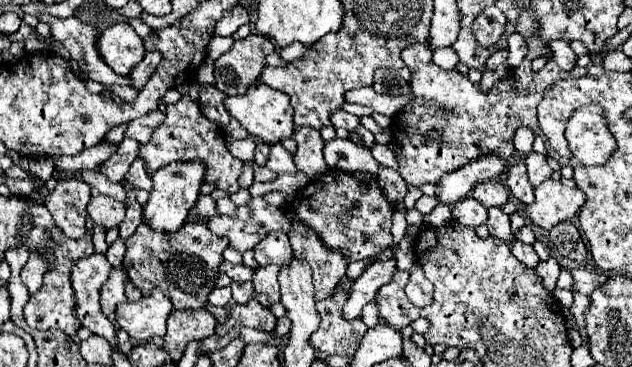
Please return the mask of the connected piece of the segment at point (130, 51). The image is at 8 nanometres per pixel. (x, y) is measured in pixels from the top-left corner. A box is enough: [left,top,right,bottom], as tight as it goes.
[97,22,145,76]

